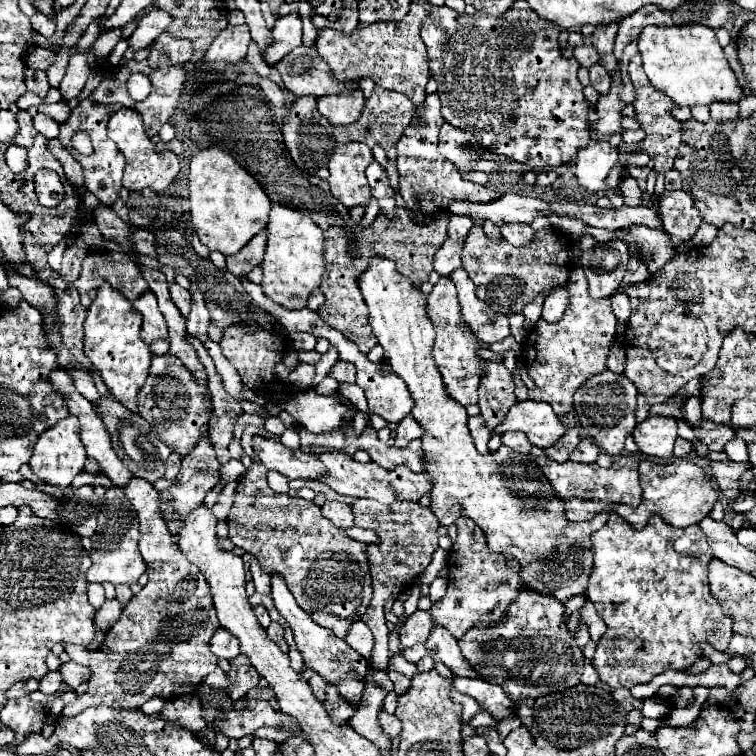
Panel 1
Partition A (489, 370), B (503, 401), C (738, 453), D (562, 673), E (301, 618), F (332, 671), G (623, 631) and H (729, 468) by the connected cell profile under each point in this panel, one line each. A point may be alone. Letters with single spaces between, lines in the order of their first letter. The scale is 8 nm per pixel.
A B
C
D
E F
G
H

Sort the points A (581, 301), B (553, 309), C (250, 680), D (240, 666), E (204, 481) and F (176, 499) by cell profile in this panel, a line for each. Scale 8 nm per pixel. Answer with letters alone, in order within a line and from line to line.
A
B
C D
E F

